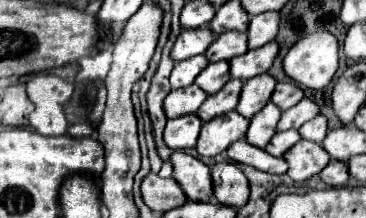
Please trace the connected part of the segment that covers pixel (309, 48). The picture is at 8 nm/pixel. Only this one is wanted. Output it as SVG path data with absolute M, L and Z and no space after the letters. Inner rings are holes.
M322 30L300 38L284 56L284 72L300 86L326 88L338 70L338 40Z

